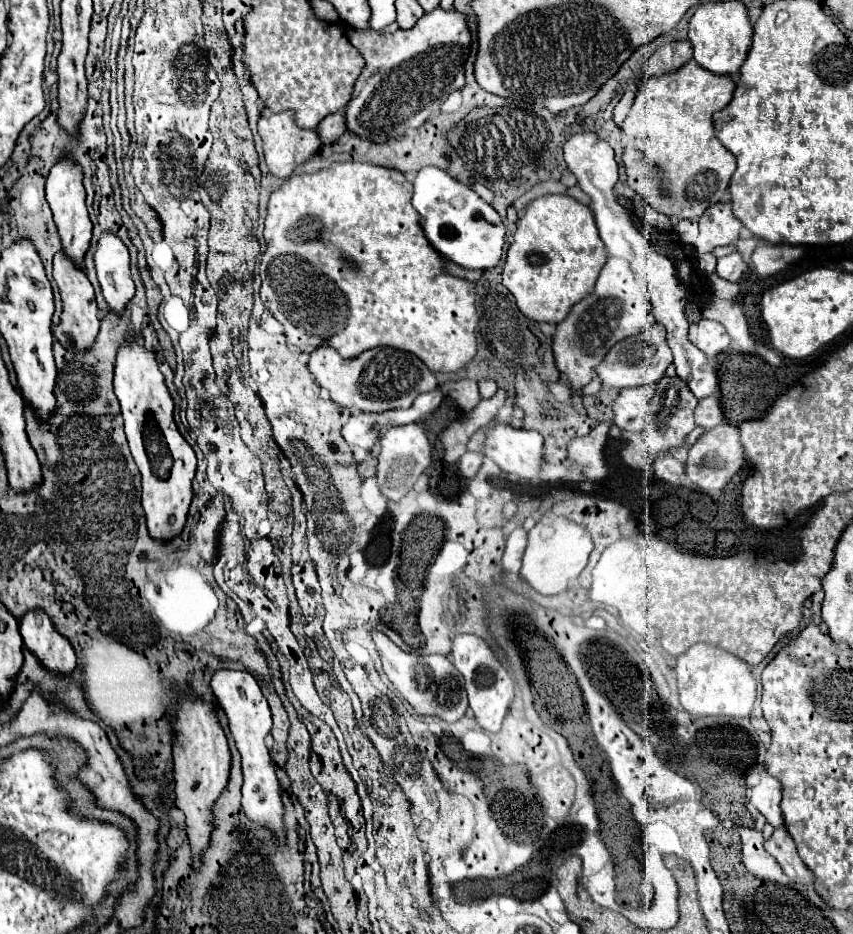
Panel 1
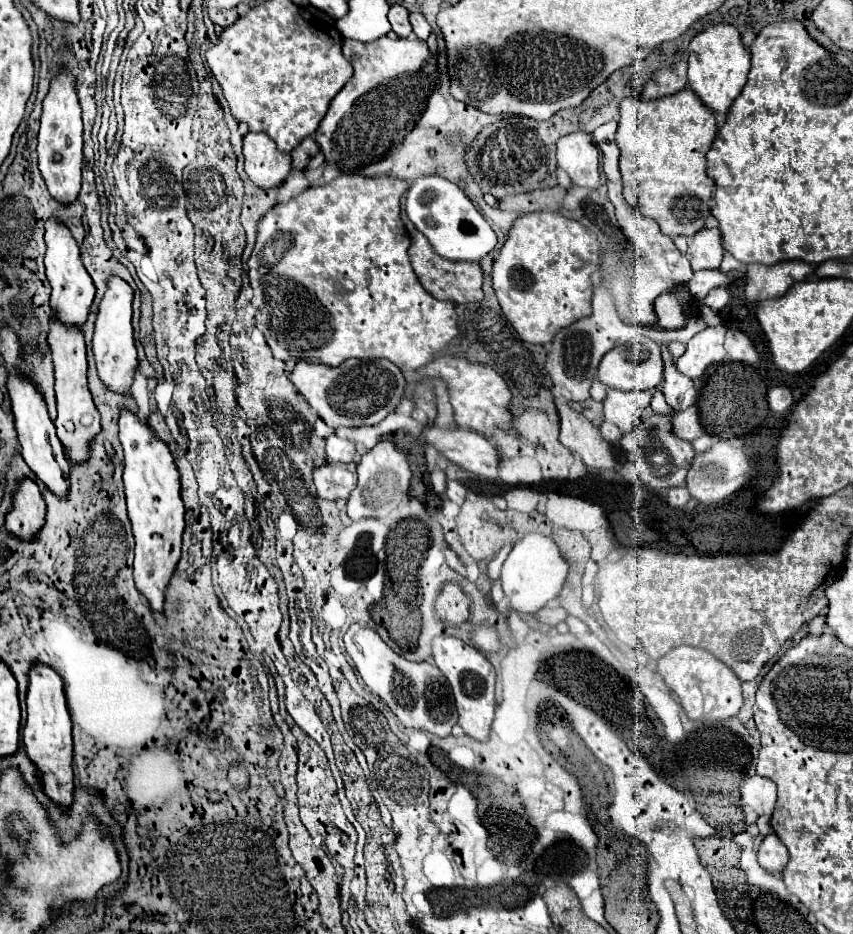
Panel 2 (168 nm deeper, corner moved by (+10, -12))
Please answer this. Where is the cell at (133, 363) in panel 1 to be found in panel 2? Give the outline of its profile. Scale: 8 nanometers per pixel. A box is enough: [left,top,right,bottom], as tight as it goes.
[119,407,185,611]

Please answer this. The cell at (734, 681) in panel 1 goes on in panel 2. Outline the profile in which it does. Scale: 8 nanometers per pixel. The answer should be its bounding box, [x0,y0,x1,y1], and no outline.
[657,645,743,721]

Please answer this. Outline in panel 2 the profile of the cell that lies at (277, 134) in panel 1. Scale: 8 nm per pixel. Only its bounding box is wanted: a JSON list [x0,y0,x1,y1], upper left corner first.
[243,133,293,189]

